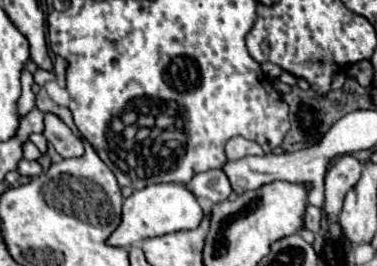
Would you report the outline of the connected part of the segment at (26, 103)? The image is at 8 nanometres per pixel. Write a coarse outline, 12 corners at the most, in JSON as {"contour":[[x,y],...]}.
{"contour":[[22,71],[22,95],[16,107],[18,115],[34,107],[32,73]]}

